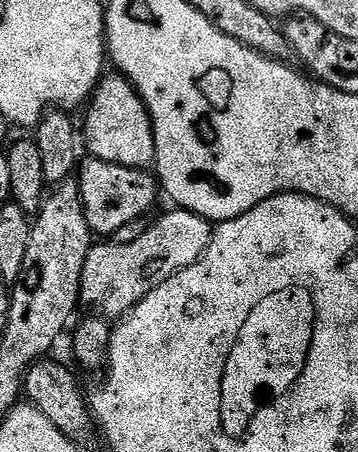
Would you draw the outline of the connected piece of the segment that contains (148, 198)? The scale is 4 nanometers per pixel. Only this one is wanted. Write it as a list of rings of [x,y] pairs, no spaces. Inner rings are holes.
[[[87,157],[77,168],[77,182],[81,189],[87,224],[99,237],[112,237],[121,225],[143,219],[146,211],[161,195],[161,187],[150,170],[137,167],[122,167],[109,161]]]

